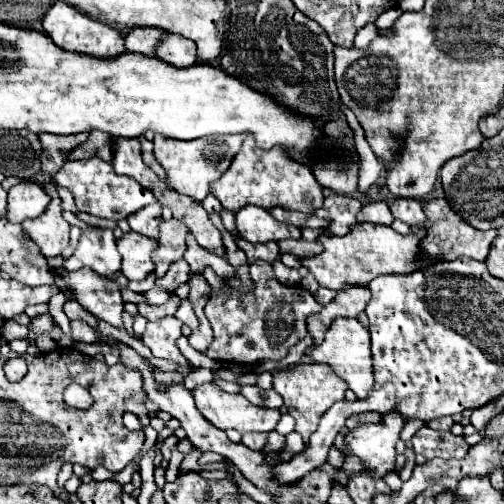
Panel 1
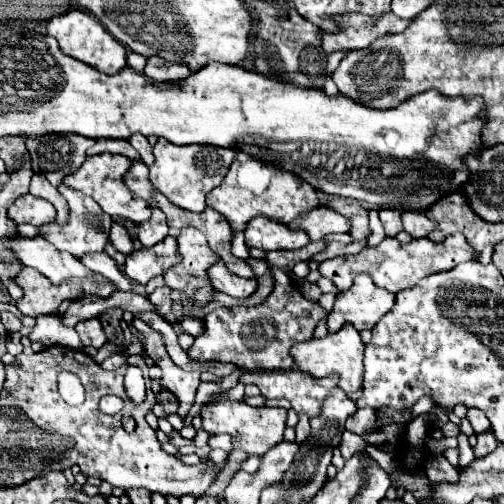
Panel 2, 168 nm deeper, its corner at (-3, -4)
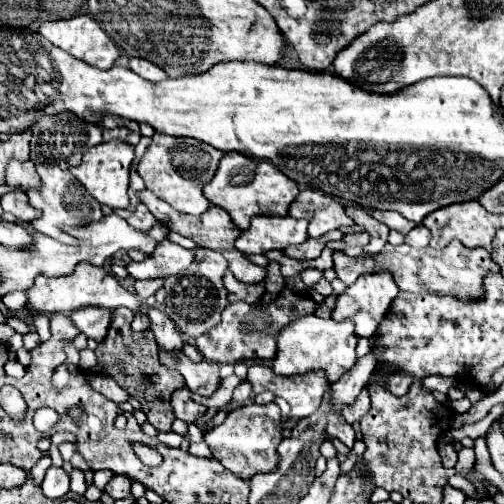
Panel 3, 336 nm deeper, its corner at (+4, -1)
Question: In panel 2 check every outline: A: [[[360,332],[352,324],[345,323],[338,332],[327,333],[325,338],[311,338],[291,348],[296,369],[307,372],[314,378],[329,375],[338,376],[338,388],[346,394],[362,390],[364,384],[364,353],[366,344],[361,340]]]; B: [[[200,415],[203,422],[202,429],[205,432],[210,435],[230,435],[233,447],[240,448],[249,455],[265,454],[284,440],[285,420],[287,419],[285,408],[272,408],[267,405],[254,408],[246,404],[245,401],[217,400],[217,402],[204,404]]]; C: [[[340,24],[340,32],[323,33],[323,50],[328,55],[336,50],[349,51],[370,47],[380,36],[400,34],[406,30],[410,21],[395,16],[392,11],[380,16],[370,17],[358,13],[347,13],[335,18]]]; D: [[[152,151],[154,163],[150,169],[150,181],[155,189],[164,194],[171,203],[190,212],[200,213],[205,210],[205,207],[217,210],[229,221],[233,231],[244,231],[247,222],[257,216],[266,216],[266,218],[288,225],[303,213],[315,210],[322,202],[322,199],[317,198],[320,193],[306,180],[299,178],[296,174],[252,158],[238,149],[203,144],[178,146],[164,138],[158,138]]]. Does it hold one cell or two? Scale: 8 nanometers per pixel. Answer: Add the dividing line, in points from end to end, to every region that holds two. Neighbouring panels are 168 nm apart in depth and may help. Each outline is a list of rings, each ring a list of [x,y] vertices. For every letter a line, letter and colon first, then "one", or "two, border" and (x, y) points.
A: one
B: one
C: one
D: two, border (238, 150), (220, 182), (206, 194), (206, 206)

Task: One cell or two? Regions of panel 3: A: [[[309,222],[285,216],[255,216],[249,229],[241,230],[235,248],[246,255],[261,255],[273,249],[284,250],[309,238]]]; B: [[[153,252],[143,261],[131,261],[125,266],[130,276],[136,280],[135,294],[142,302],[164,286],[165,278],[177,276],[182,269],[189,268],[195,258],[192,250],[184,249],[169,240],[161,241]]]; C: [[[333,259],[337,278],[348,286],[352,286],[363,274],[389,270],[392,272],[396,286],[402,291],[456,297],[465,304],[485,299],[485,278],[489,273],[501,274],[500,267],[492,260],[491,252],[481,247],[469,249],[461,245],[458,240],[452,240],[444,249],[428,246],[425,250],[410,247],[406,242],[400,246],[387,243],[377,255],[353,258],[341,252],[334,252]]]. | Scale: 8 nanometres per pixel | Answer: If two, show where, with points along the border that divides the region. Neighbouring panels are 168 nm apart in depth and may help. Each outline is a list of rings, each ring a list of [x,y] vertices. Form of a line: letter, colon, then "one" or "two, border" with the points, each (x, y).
A: one
B: two, border (164, 278), (156, 277), (136, 280)
C: one

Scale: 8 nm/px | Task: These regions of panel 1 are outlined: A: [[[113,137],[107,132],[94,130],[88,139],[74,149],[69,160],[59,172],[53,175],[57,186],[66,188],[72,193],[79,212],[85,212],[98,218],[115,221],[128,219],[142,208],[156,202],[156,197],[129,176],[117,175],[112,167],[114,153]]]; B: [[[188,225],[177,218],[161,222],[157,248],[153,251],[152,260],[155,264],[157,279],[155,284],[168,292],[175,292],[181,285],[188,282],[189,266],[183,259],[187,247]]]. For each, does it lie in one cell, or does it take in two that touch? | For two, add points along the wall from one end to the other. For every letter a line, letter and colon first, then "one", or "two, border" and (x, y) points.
A: two, border (69, 159), (98, 155), (110, 163)
B: two, border (182, 259), (178, 259), (162, 275), (157, 277)

